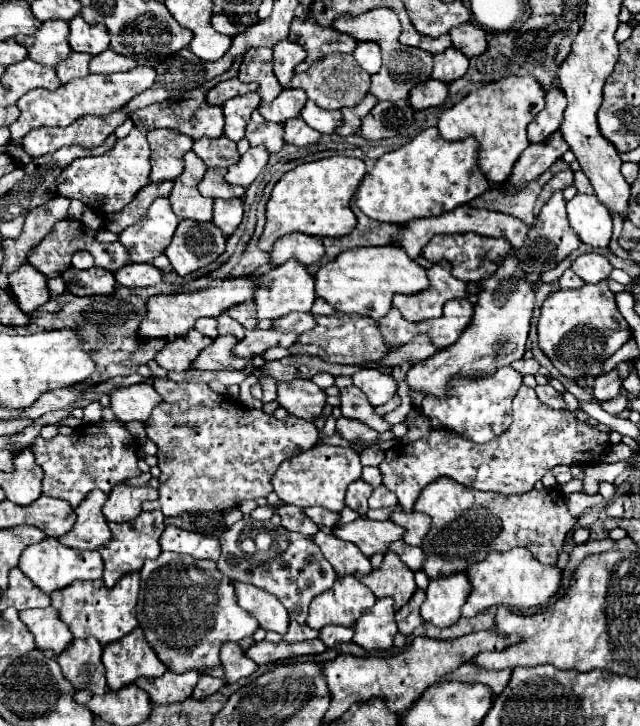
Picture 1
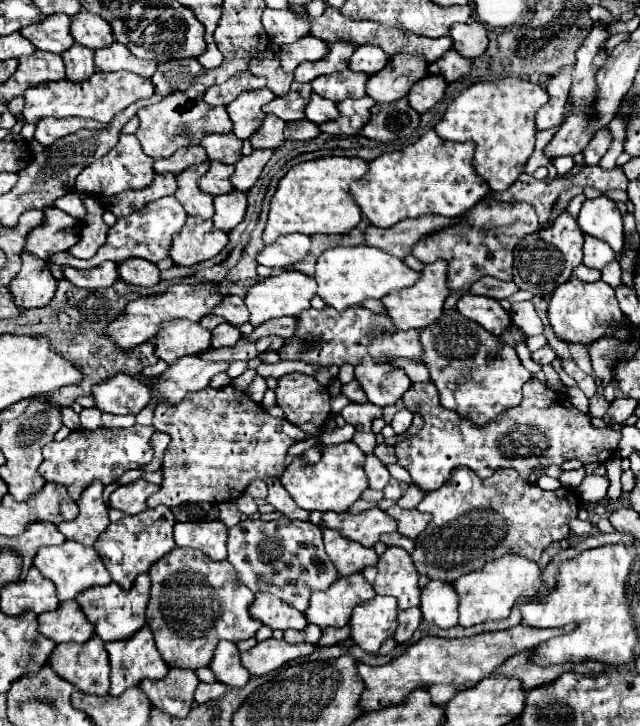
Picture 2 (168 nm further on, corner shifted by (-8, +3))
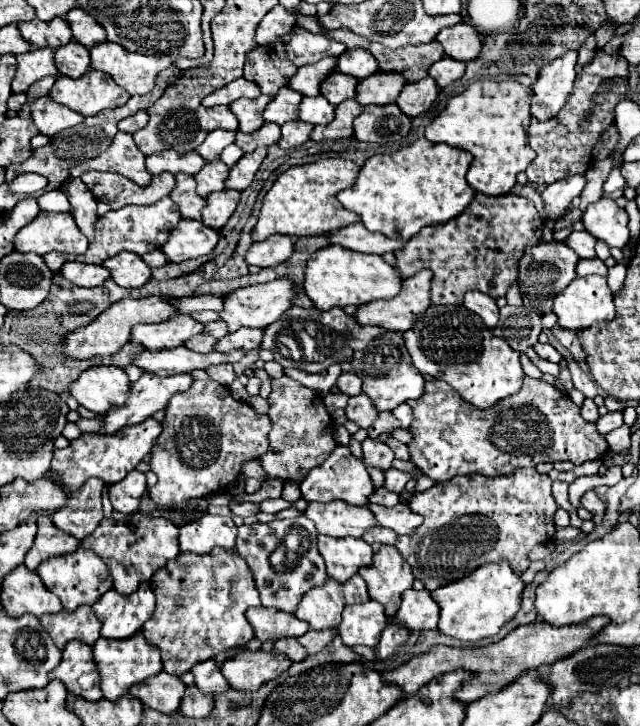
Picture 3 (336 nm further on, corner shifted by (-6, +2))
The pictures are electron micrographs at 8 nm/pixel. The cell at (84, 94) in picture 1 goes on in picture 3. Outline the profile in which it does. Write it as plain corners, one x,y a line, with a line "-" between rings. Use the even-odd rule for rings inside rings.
87,72
85,76
73,80
67,76
59,76
49,92
49,96
83,114
83,116
93,116
99,114
105,108
117,108
123,106
131,94
127,90
121,90
109,76
101,72

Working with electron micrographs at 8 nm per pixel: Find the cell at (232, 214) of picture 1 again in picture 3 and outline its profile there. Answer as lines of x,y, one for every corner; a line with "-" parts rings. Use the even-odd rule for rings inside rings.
221,190
213,192
207,198
207,206
201,210
201,222
209,228
223,228
225,222
231,218
239,204
239,192
237,190

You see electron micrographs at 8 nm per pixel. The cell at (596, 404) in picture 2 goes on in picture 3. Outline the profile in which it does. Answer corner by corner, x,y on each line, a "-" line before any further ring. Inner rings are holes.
585,398
583,406
581,406
581,416
587,420
587,422
597,422
599,418
599,412
597,412
597,406
591,398

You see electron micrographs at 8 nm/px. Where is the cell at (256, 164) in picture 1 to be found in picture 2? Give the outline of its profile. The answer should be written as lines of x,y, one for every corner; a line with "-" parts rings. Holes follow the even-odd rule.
257,149
249,157
239,159
239,163
235,165
235,173
231,175
231,183
235,185
237,191
247,193
255,185
255,181
259,179
265,163
269,161
271,153
273,153
271,149

